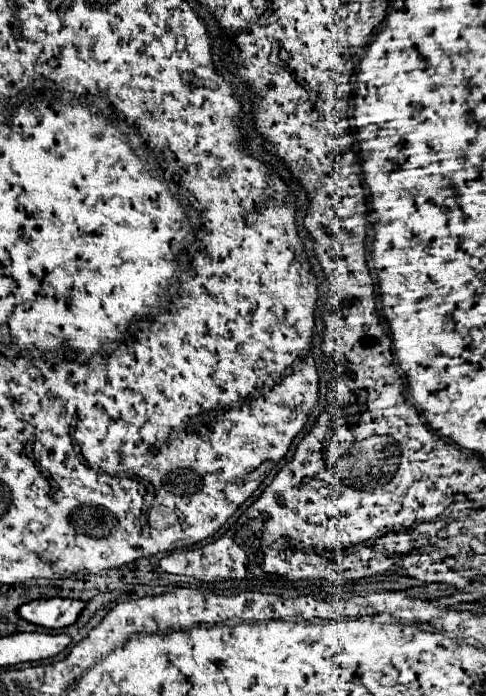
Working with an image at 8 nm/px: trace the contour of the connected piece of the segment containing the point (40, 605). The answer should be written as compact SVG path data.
M51 597L51 599L37 599L31 603L25 603L19 609L19 615L29 623L35 623L47 629L61 629L75 623L83 609L85 609L83 601Z

